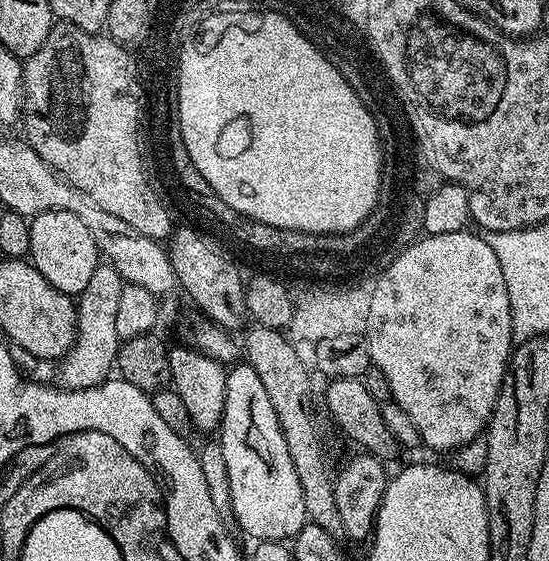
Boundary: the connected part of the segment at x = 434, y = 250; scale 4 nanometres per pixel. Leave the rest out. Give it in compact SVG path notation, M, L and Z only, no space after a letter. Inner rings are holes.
M462 231L447 235L425 235L409 244L407 253L389 270L385 281L377 285L377 297L373 297L373 325L366 325L364 338L369 342L369 360L386 377L389 384L391 400L399 403L411 423L415 423L415 431L419 431L422 446L430 445L433 449L449 449L456 451L469 445L484 434L489 417L497 402L501 384L505 378L505 369L509 365L510 356L515 348L515 334L511 327L511 299L507 299L507 283L503 280L503 267L499 267L499 258L491 251L488 240L476 232Z

